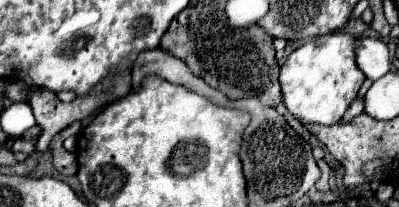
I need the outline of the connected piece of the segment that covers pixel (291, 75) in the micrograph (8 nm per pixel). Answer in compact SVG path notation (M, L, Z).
M344 32L318 36L316 42L300 46L286 58L278 79L286 108L302 124L338 122L344 116L350 100L358 96L358 90L364 82L364 74L354 60L354 38Z

